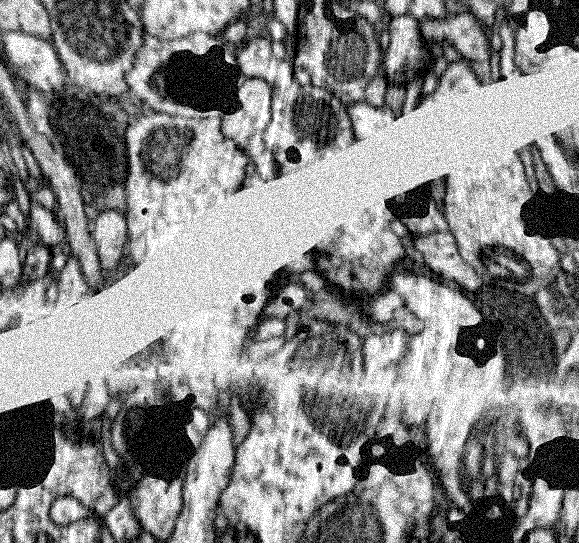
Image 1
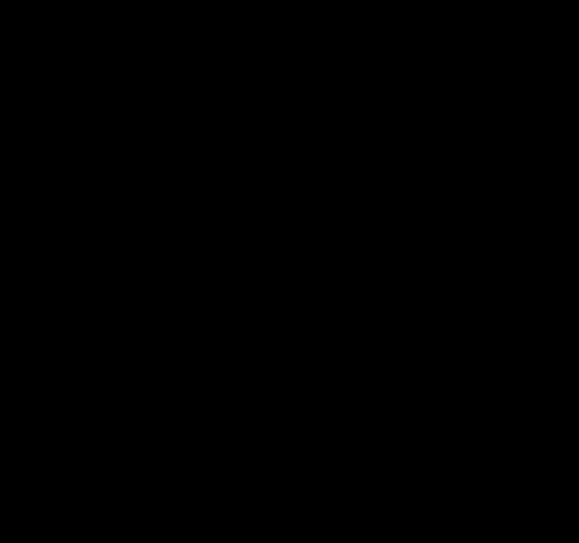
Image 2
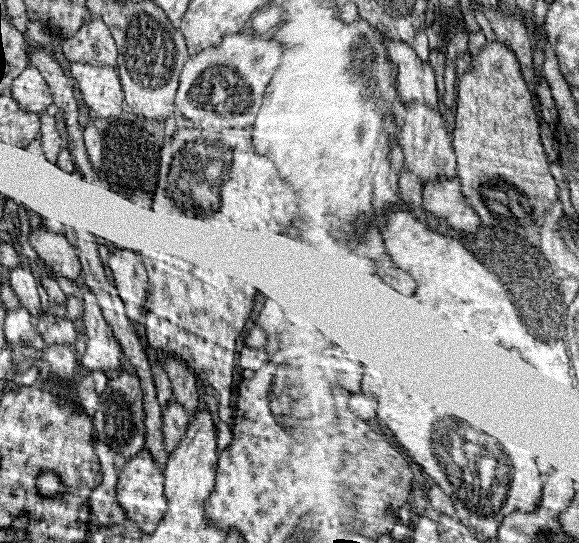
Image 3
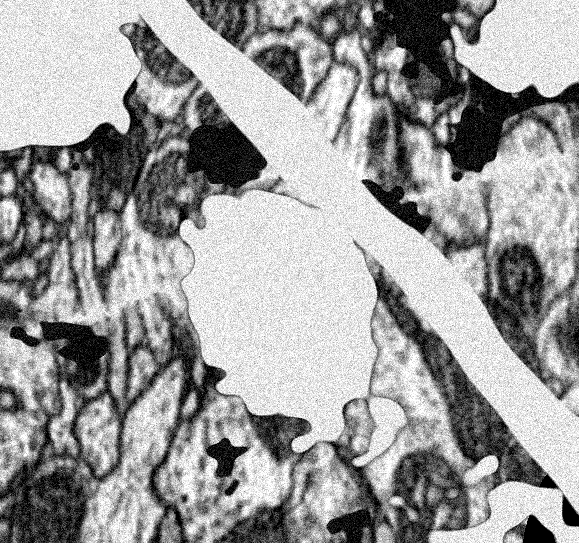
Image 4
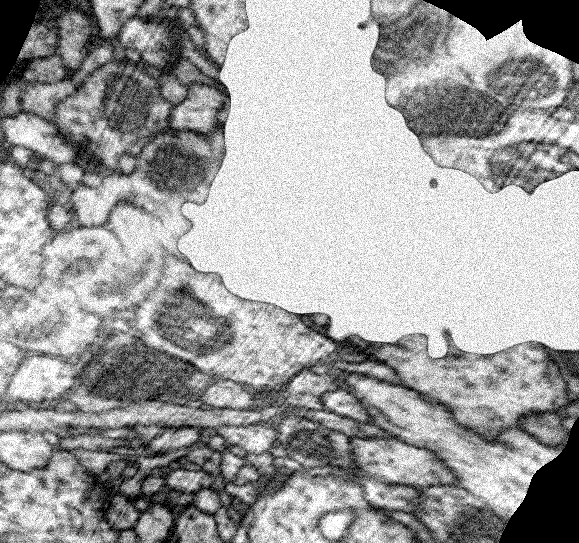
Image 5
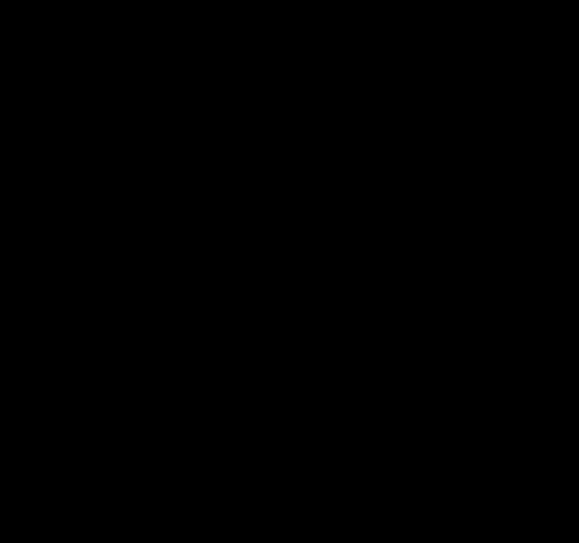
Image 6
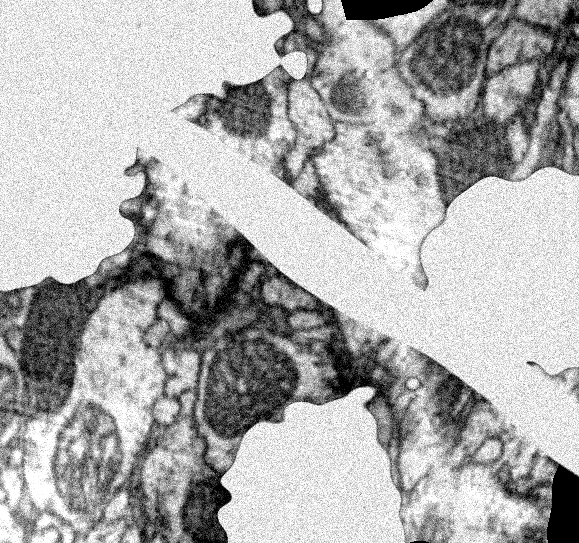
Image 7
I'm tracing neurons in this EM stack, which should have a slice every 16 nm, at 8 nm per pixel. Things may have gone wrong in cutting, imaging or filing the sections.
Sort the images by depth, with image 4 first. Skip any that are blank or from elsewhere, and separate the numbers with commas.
4, 3, 5, 1, 7

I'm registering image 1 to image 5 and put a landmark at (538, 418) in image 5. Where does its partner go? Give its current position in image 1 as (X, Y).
(254, 542)

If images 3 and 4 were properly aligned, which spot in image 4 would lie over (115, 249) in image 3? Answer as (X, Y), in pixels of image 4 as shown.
(103, 209)

